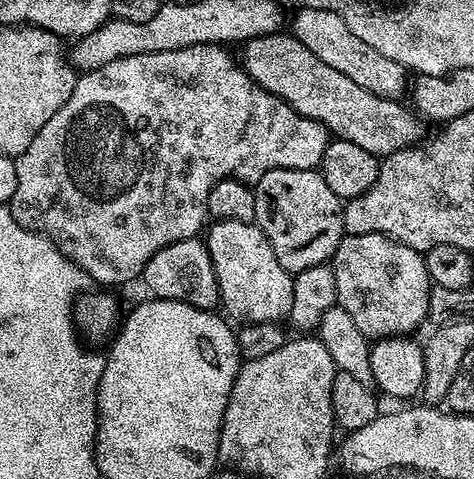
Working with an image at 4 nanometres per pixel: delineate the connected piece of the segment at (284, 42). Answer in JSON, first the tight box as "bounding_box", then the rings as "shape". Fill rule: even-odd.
{"bounding_box":[239,32,425,158],"shape":[[[272,32],[247,41],[243,48],[239,63],[259,88],[285,100],[298,114],[318,122],[335,139],[354,142],[354,146],[362,146],[362,150],[378,158],[411,148],[425,139],[425,121],[411,107],[403,108],[399,99],[385,98],[366,90],[366,86],[358,86],[342,70],[326,66],[314,50],[306,50],[296,36]]]}

